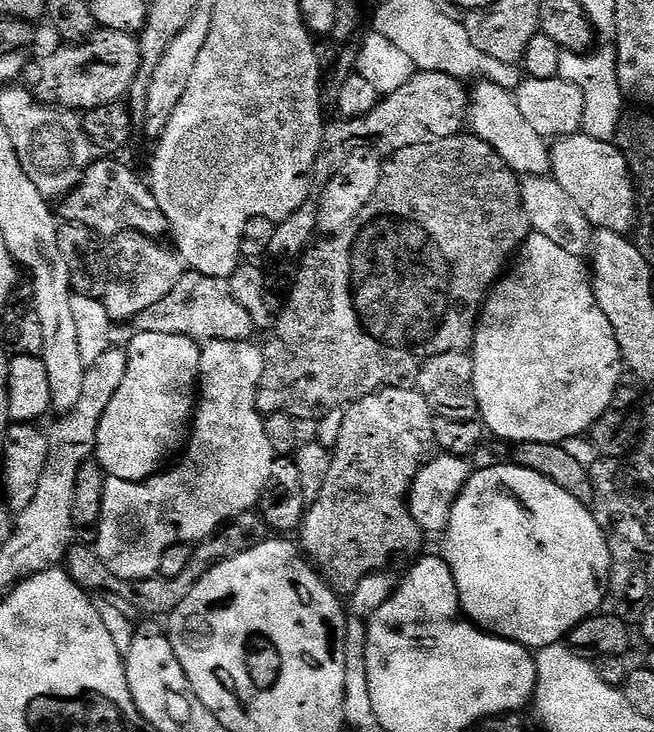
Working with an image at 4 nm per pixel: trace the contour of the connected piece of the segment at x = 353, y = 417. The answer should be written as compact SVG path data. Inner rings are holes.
M412 386L382 388L347 405L341 433L330 452L329 473L321 493L307 505L304 523L298 529L298 544L305 557L337 593L350 594L362 578L379 573L391 556L419 546L422 533L408 509L408 491L418 470L437 451L433 415L424 395Z

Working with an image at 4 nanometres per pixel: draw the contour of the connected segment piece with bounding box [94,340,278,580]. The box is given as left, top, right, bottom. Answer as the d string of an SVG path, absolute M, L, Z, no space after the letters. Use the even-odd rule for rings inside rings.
M210 340L201 347L198 403L180 464L146 480L123 480L113 476L105 479L102 512L94 529L94 549L110 574L124 580L157 575L162 554L170 546L195 545L236 516L259 505L260 497L268 486L270 466L278 455L270 446L270 438L266 438L264 416L256 408L256 386L260 383L263 369L263 351L248 340Z

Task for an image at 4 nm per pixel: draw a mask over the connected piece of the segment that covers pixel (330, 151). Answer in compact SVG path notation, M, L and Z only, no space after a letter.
M417 70L406 86L398 86L398 90L387 93L374 106L374 110L370 110L370 114L336 118L333 124L332 121L325 123L322 146L318 146L318 158L314 158L311 183L322 186L330 177L338 174L346 158L353 149L363 145L360 144L363 140L384 140L388 136L389 149L397 152L406 146L418 146L461 135L468 119L469 99L469 89L450 74Z

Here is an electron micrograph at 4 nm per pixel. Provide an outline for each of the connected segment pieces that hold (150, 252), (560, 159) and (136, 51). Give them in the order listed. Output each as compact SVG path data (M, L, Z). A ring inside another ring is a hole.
M119 232L111 237L106 248L111 276L103 285L102 299L113 321L131 321L142 310L154 306L154 302L162 302L162 298L166 298L166 294L178 286L184 277L186 265L179 252L169 245L168 248L164 242L142 232Z
M577 134L575 136L559 137L551 145L552 171L550 173L553 180L578 202L582 214L597 229L609 228L611 232L628 234L633 231L638 219L638 209L636 206L636 185L632 183L632 172L628 169L628 163L620 149L616 147L611 139L599 136L589 136L587 134Z
M97 30L87 40L79 44L60 46L57 52L44 56L27 65L22 73L23 83L29 92L42 104L55 104L61 108L87 110L106 106L115 100L123 101L131 93L133 84L137 83L136 74L142 69L140 58L140 41L136 36L114 30Z

